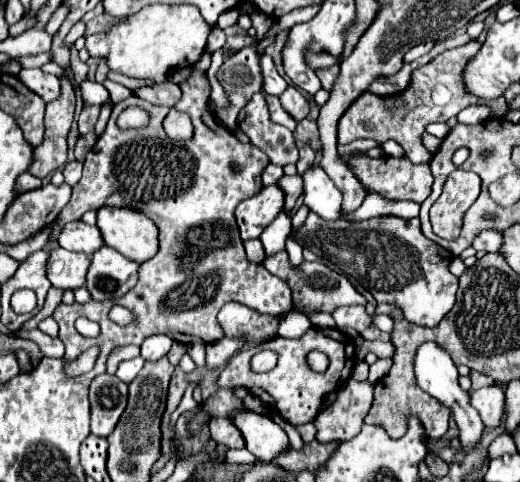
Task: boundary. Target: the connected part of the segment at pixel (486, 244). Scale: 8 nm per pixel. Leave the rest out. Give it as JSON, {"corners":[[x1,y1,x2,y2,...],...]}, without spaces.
{"corners":[[481,233,479,237,475,237,473,247,477,251,499,251,503,247,503,233]]}

